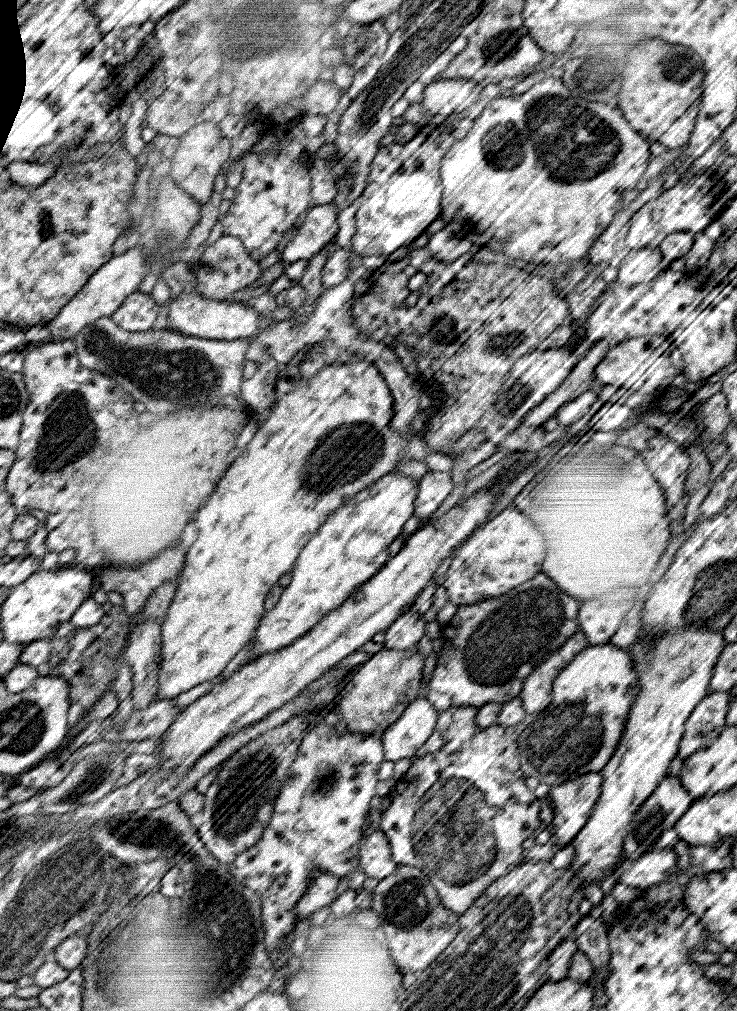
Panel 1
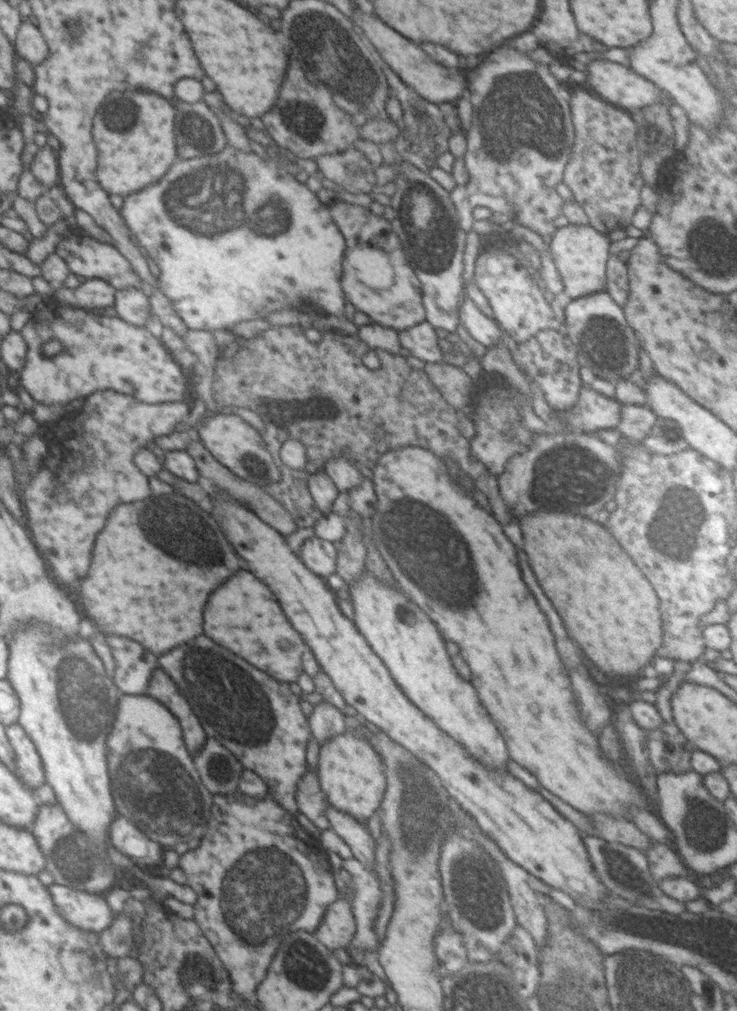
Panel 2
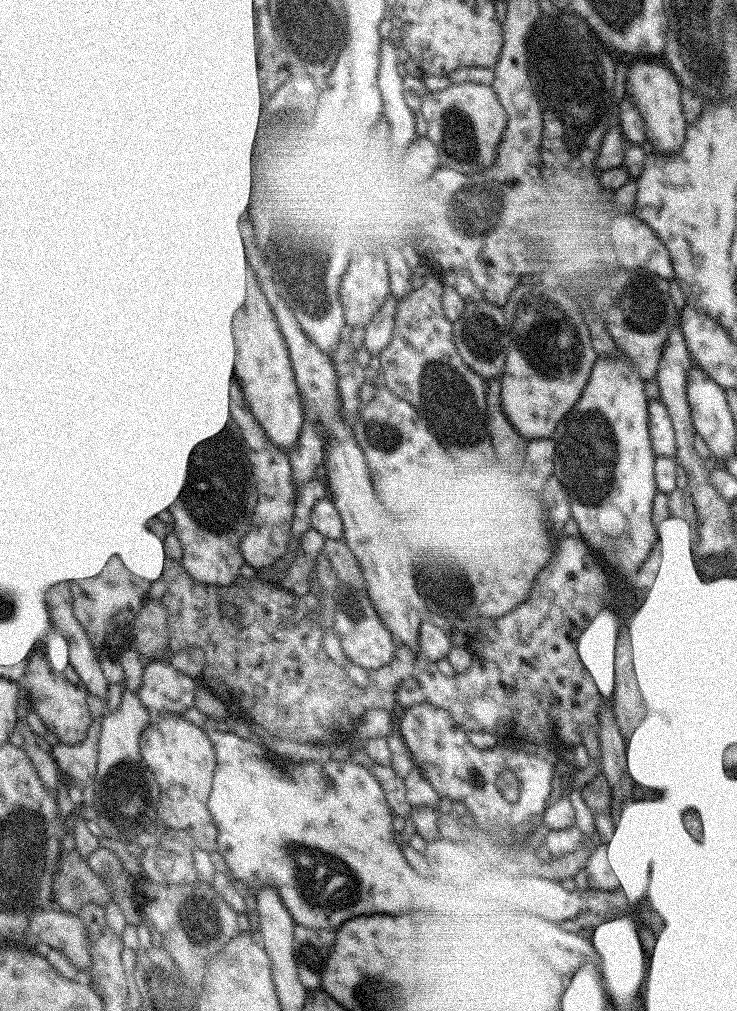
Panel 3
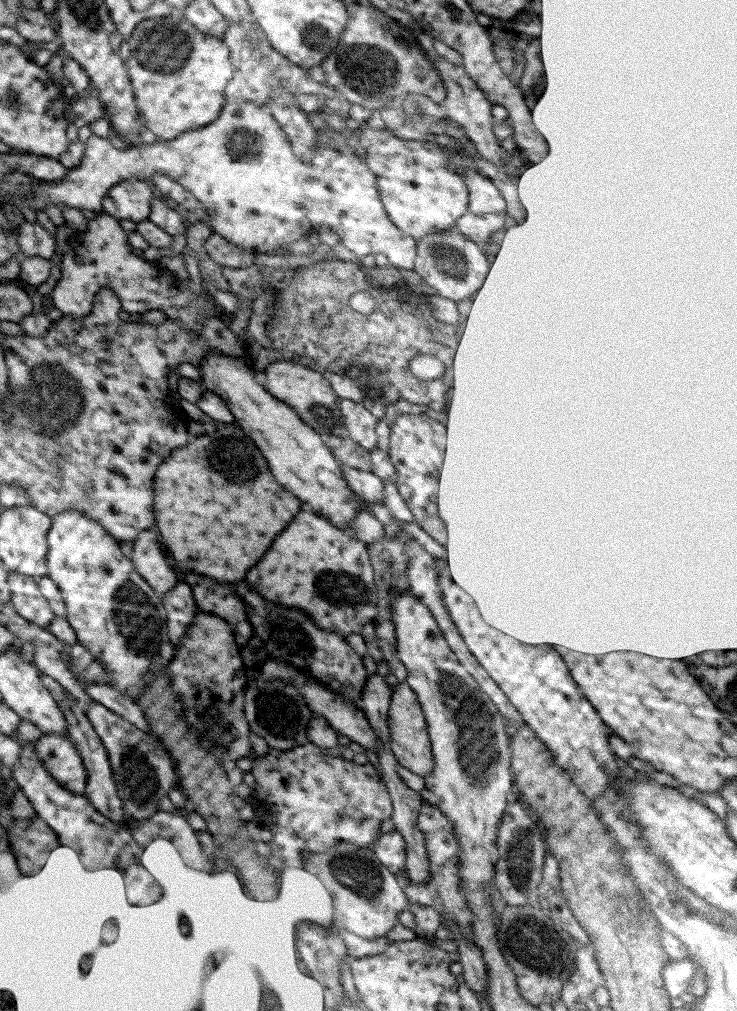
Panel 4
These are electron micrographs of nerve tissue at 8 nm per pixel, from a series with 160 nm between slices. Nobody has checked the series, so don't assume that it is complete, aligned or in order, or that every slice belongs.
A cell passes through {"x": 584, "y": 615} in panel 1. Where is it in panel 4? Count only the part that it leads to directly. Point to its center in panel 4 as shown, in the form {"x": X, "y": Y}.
{"x": 179, "y": 605}

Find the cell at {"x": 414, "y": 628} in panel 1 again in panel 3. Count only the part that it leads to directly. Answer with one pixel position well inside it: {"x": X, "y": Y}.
{"x": 377, "y": 335}

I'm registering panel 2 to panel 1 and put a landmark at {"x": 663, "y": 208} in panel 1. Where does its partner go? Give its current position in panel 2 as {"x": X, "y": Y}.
{"x": 114, "y": 258}

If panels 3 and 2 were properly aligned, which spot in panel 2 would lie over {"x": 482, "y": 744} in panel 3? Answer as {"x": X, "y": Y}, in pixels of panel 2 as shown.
{"x": 98, "y": 381}

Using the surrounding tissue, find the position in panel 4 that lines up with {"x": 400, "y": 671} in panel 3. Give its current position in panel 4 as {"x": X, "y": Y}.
{"x": 244, "y": 365}

